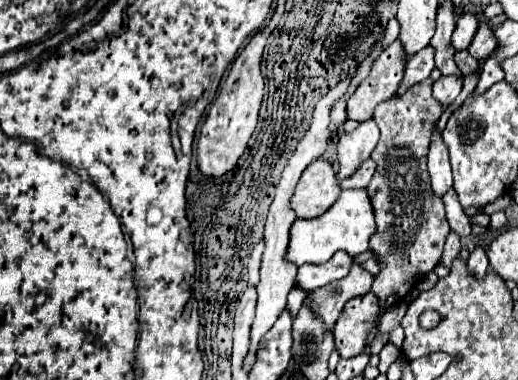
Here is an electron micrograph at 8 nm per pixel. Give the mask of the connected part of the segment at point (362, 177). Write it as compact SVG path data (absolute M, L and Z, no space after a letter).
M367 159L367 161L363 161L363 165L359 165L359 169L351 177L341 179L339 187L341 189L365 189L369 185L373 173L375 173L375 163L371 159Z

